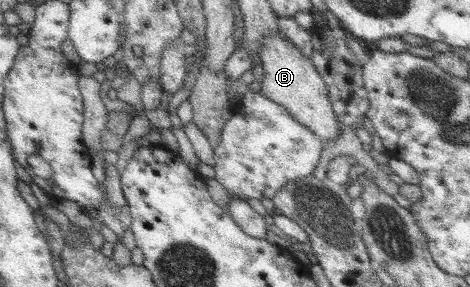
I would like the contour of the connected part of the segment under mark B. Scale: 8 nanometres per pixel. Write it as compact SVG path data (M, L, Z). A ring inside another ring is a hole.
M279 32L269 34L259 46L258 58L263 70L259 93L279 104L298 124L310 129L322 145L339 135L340 122L332 110L327 88L314 66Z

